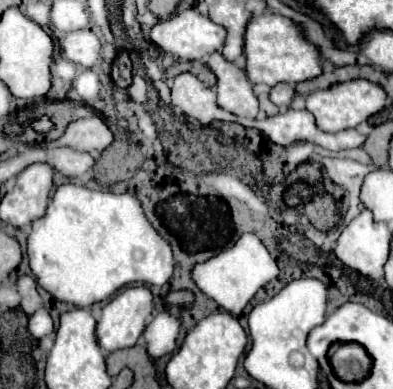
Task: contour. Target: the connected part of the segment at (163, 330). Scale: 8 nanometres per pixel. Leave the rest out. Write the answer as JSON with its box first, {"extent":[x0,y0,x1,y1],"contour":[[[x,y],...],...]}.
{"extent":[143,310,181,358],"contour":[[[177,310],[159,312],[145,328],[143,338],[147,342],[147,350],[151,358],[161,358],[177,348],[177,338],[181,330],[181,318]]]}

